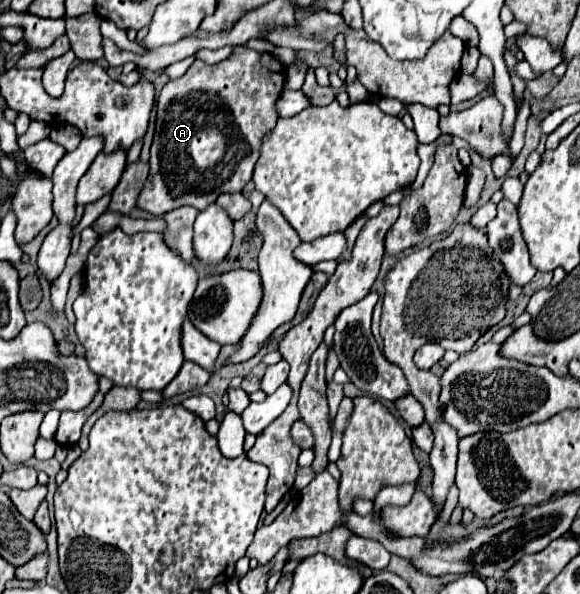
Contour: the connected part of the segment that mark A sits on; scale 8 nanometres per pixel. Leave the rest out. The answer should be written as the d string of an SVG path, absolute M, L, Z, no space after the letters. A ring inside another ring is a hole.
M239 45L233 49L229 59L217 65L207 65L197 59L183 77L173 79L163 87L157 103L157 125L151 145L151 171L137 199L139 209L151 215L165 215L167 211L183 205L191 205L197 211L203 211L219 197L219 193L241 191L245 187L253 175L263 137L271 133L273 125L277 123L275 103L285 83L285 67L281 65L281 69L277 69L275 65L281 63L269 53L259 53Z

